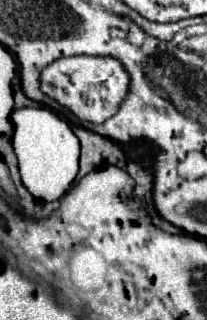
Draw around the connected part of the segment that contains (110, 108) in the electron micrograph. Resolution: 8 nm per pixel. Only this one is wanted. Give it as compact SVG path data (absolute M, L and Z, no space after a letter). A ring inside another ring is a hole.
M62 57L48 65L40 75L40 89L56 99L62 107L70 109L78 119L90 123L104 123L112 115L118 113L120 103L128 97L130 75L124 65L114 57Z

